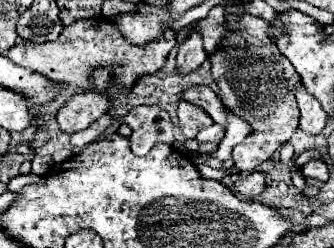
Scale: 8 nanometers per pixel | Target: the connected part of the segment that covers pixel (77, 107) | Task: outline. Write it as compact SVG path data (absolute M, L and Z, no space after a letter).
M96 70L92 76L92 82L96 84L94 90L88 90L86 94L74 96L60 112L58 112L58 126L66 134L74 134L84 130L88 124L98 120L102 114L106 114L110 100L108 100L108 88L110 88L110 70Z

